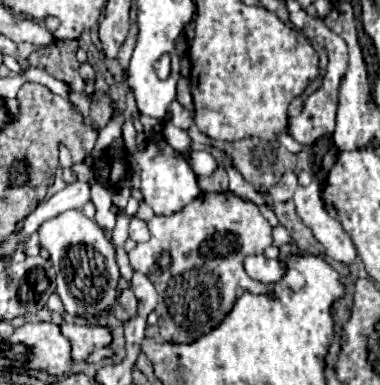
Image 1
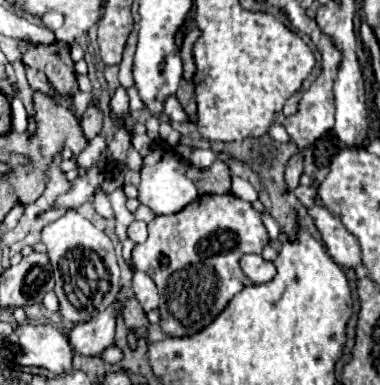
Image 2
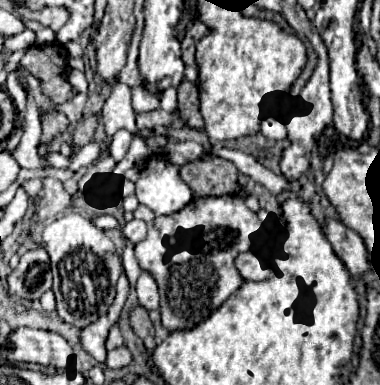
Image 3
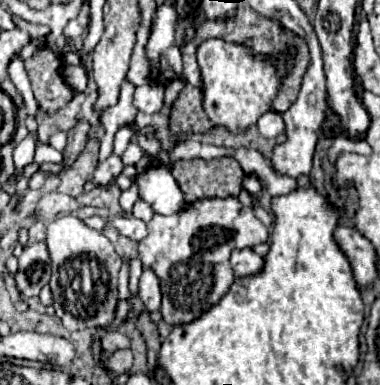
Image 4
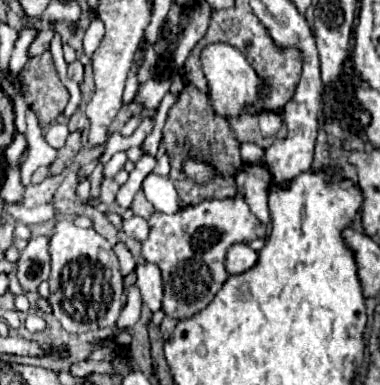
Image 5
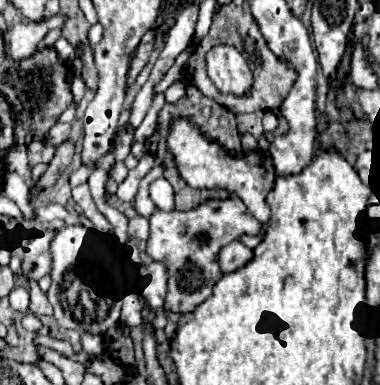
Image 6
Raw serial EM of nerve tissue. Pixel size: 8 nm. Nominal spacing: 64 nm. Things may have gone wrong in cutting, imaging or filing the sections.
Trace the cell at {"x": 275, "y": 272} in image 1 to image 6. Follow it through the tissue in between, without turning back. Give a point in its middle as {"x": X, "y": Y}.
{"x": 235, "y": 255}

